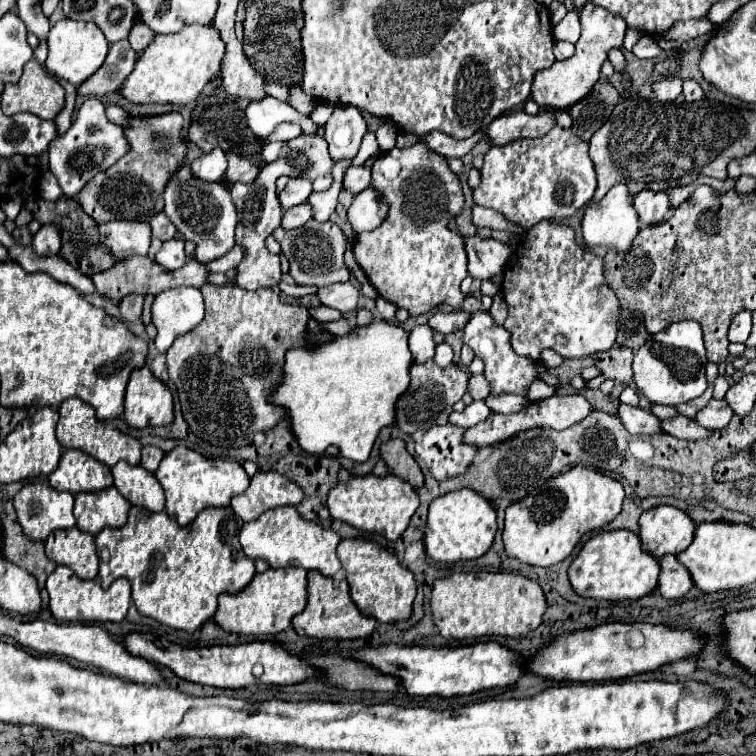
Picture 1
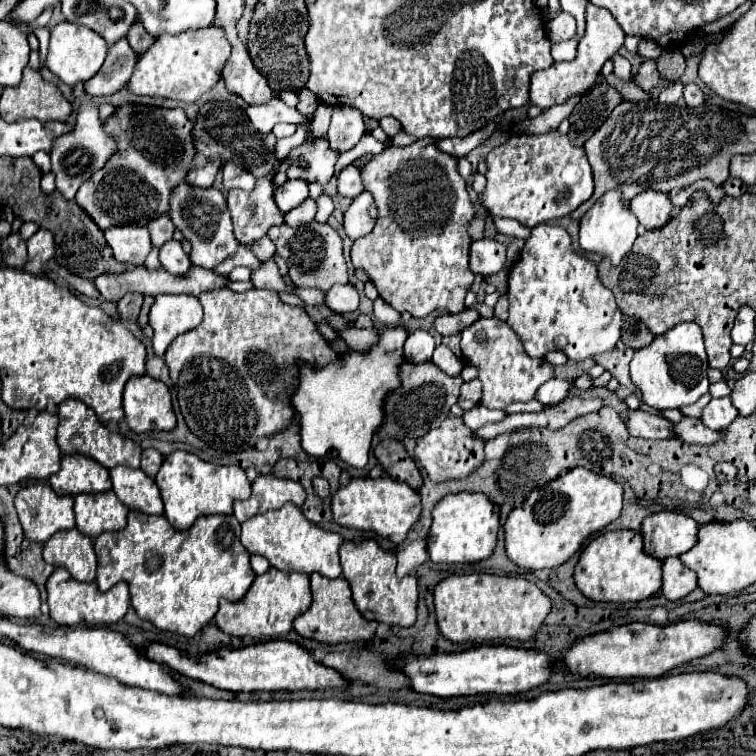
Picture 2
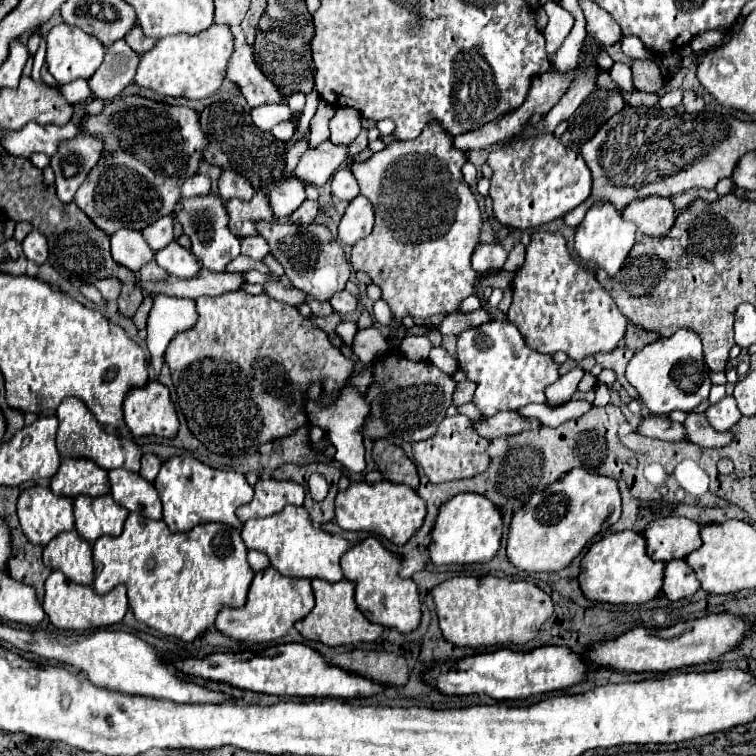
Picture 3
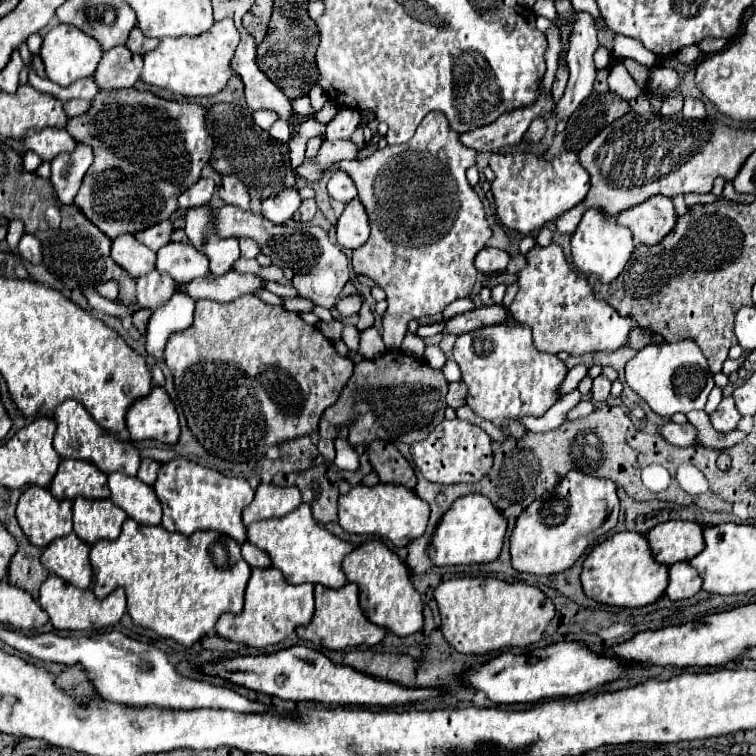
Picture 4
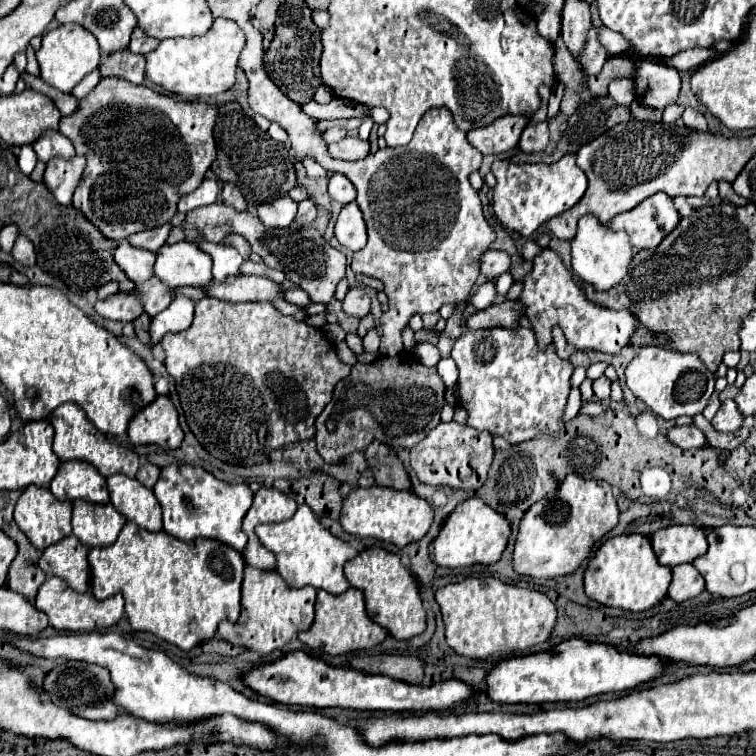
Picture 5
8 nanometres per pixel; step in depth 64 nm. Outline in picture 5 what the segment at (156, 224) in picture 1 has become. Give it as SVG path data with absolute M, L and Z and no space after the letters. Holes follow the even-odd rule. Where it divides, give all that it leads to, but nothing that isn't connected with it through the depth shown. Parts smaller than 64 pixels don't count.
M164 224L160 228L152 228L152 230L144 230L144 232L138 232L134 236L128 238L128 242L136 248L144 248L144 250L150 250L150 252L158 252L166 238L168 238L168 232L170 232L170 224Z

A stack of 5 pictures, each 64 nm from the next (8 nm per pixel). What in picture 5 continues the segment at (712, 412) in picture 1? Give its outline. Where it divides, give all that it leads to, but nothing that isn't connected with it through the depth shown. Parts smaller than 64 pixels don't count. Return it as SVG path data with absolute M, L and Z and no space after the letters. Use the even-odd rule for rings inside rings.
M724 400L712 420L712 426L718 432L736 432L742 424L744 424L744 414L740 414L734 400Z

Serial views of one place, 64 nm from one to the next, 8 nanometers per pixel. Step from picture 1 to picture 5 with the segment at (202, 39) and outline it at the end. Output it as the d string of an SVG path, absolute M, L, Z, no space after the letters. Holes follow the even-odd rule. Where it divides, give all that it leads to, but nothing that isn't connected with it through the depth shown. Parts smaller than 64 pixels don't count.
M218 18L204 36L160 42L154 52L146 54L146 78L160 84L168 92L184 96L212 96L226 92L236 84L238 56L244 50L244 44L246 36L236 22Z

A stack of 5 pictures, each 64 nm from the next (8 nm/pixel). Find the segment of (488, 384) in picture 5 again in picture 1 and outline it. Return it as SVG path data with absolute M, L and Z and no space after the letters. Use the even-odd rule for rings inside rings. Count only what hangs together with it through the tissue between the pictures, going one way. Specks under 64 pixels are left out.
M474 312L470 316L470 322L464 328L464 344L470 346L474 356L484 362L484 378L490 384L490 396L502 396L502 394L526 396L532 382L540 380L538 362L528 360L526 356L518 356L512 350L510 332L506 332L504 326L496 324L488 312Z

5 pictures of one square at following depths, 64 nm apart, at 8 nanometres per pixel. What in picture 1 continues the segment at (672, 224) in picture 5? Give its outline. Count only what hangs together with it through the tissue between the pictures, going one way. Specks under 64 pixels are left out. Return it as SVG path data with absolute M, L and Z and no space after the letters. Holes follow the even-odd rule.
M642 190L634 196L634 208L640 216L640 222L650 226L662 222L670 212L670 200L666 192L654 192L654 190Z

